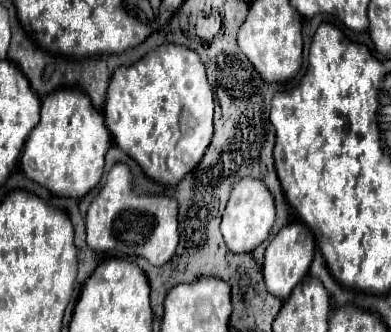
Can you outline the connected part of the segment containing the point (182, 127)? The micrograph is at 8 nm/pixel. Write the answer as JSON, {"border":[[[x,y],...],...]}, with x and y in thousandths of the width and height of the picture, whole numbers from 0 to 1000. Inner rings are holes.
{"border":[[[409,136],[332,202],[302,202],[281,238],[266,352],[286,425],[327,461],[363,509],[363,521],[409,557],[455,557],[522,473],[542,419],[547,298],[542,262],[527,238],[512,172],[460,136]]]}

